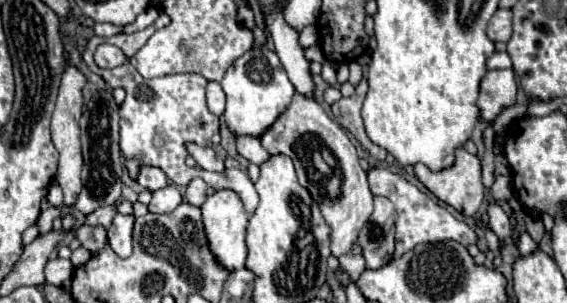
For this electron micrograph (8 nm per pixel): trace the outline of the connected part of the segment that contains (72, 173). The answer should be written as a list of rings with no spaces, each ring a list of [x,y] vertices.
[[[63,52],[67,68],[63,72],[61,78],[61,86],[59,86],[59,96],[57,96],[57,104],[55,104],[55,112],[53,112],[53,120],[51,120],[51,136],[53,136],[53,144],[59,150],[59,168],[55,174],[57,184],[63,190],[63,204],[65,206],[73,206],[79,192],[81,192],[84,184],[81,180],[81,168],[83,166],[82,147],[80,142],[80,126],[79,120],[83,114],[83,86],[87,82],[85,74],[69,64],[69,52]]]

